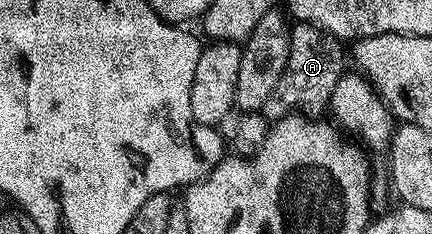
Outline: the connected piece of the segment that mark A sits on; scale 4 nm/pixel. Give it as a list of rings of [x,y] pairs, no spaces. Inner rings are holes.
[[[296,22],[291,28],[289,59],[286,60],[285,70],[262,103],[259,110],[262,115],[269,121],[276,121],[296,110],[293,109],[296,105],[305,108],[302,110],[309,113],[321,108],[324,110],[330,102],[333,87],[345,72],[340,46],[342,44],[338,40],[332,39],[315,25]]]

